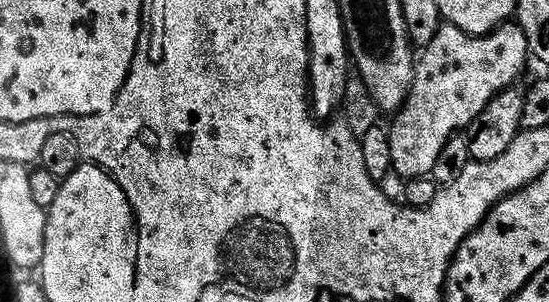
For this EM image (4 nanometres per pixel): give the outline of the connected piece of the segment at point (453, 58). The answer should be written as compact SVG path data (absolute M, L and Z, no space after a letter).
M443 24L439 32L435 32L435 40L427 44L420 51L415 62L413 72L413 87L407 96L405 105L396 111L393 127L388 127L392 169L402 180L423 178L432 175L435 160L439 160L439 152L447 144L447 140L458 137L462 132L468 131L471 123L477 119L479 112L510 88L518 85L525 65L531 62L527 36L523 28L517 24L498 26L490 34L468 34L457 26Z

